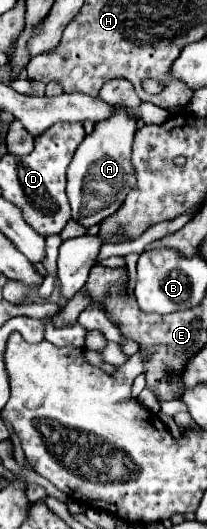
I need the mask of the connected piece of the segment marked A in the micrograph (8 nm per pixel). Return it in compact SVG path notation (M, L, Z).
M116 107L112 119L96 123L94 133L86 135L68 167L66 195L72 207L72 219L84 227L98 225L110 217L134 187L134 171L130 165L130 147L136 135L136 121L126 117L126 107Z

